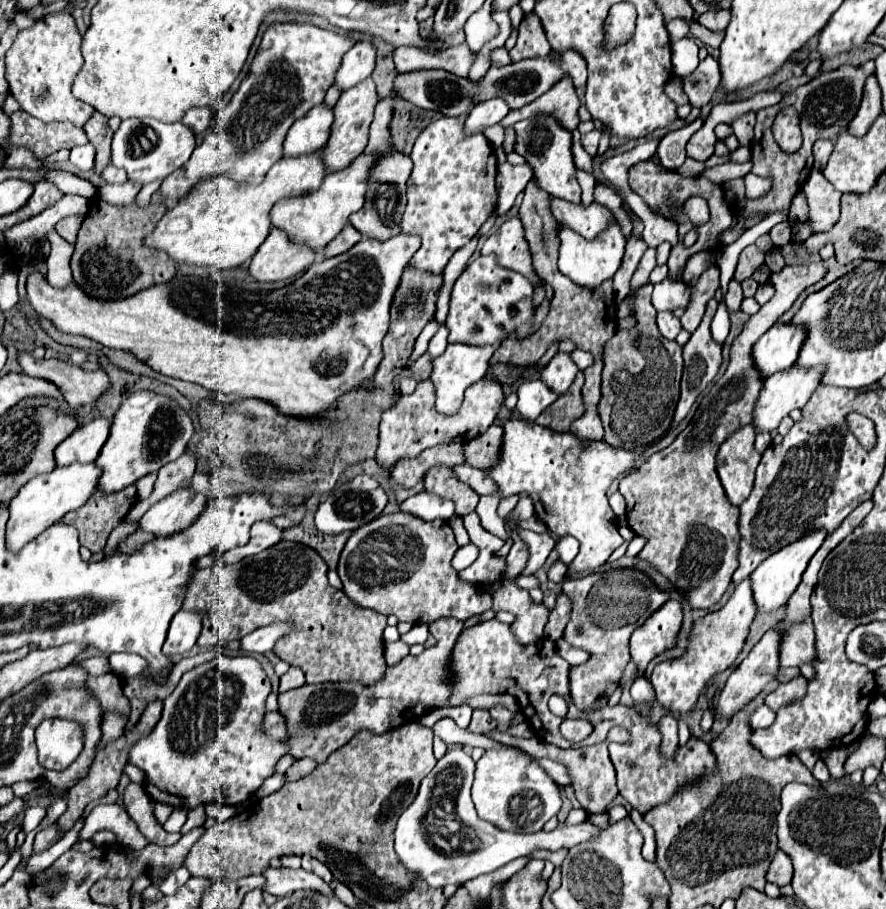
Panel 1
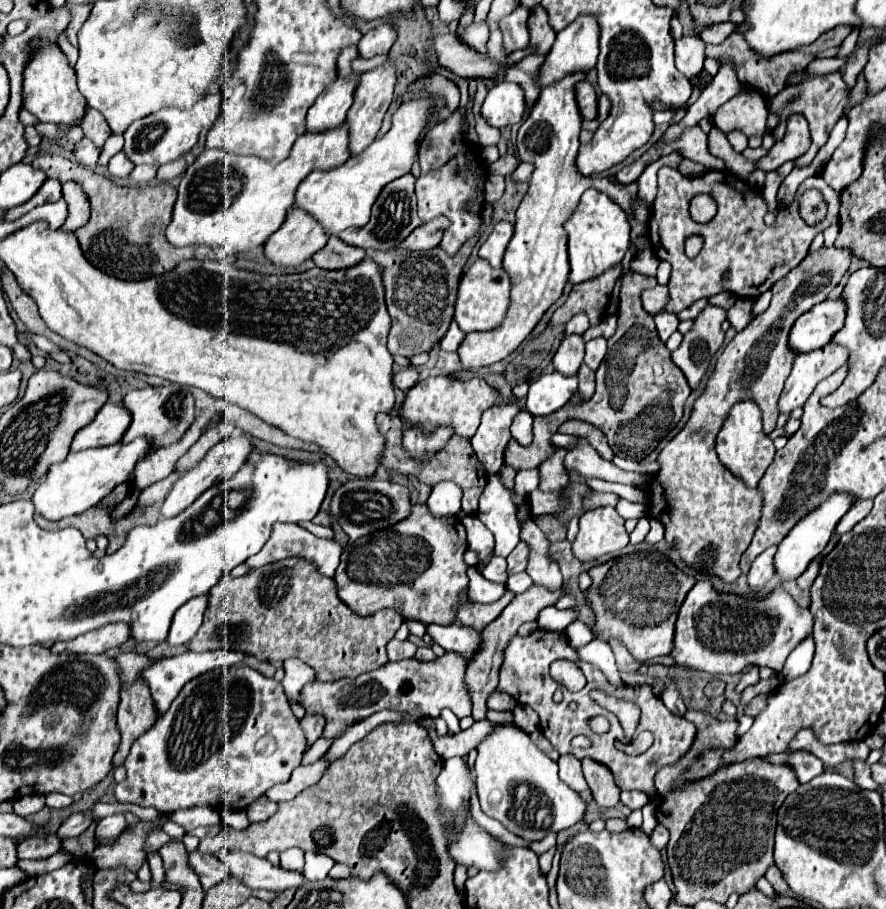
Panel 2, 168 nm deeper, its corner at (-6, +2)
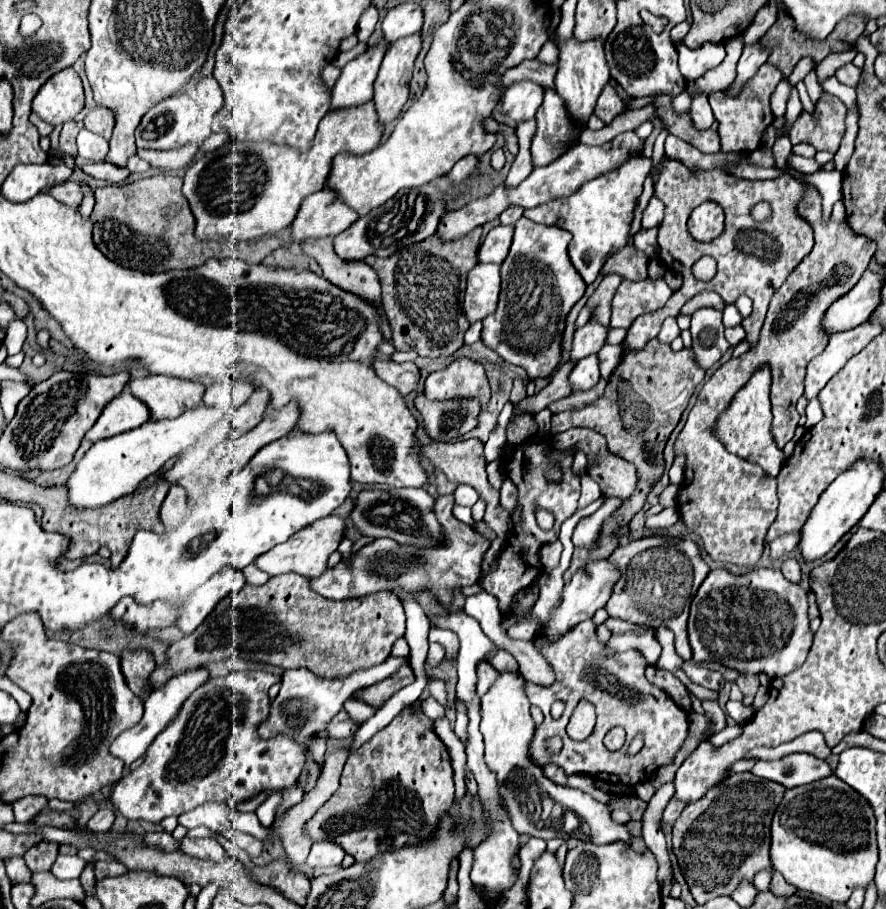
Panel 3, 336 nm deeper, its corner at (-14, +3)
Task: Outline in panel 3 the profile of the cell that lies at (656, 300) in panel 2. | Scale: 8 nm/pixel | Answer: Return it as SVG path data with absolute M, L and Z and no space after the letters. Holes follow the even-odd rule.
M647 278L636 282L625 280L613 300L611 326L627 330L637 316L659 310L671 298L671 294L673 290L667 286L665 278Z

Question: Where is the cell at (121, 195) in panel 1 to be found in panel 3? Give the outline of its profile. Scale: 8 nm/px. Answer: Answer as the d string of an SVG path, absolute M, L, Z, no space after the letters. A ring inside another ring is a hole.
M185 144L181 148L175 148L175 150L139 150L137 154L147 160L153 168L159 168L159 170L173 170L173 168L183 168L187 166L195 154L197 154L199 148L195 148L195 144Z

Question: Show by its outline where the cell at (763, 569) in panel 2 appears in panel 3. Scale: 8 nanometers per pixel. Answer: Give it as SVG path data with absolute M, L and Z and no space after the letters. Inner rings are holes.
M797 530L797 532L791 532L791 534L787 534L787 536L775 538L775 540L771 542L771 558L777 560L777 558L781 558L781 556L787 556L789 552L793 552L793 550L797 548L799 540L801 540L801 532L799 532L799 530Z

